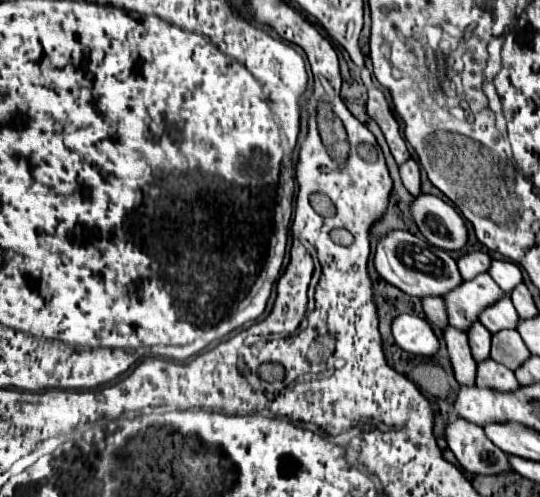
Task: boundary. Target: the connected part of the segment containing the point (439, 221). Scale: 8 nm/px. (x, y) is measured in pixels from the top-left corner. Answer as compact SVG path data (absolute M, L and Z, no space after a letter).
M421 193L413 197L409 205L411 217L419 231L429 243L447 251L459 251L465 247L467 229L461 215L453 205L445 203L441 197Z

